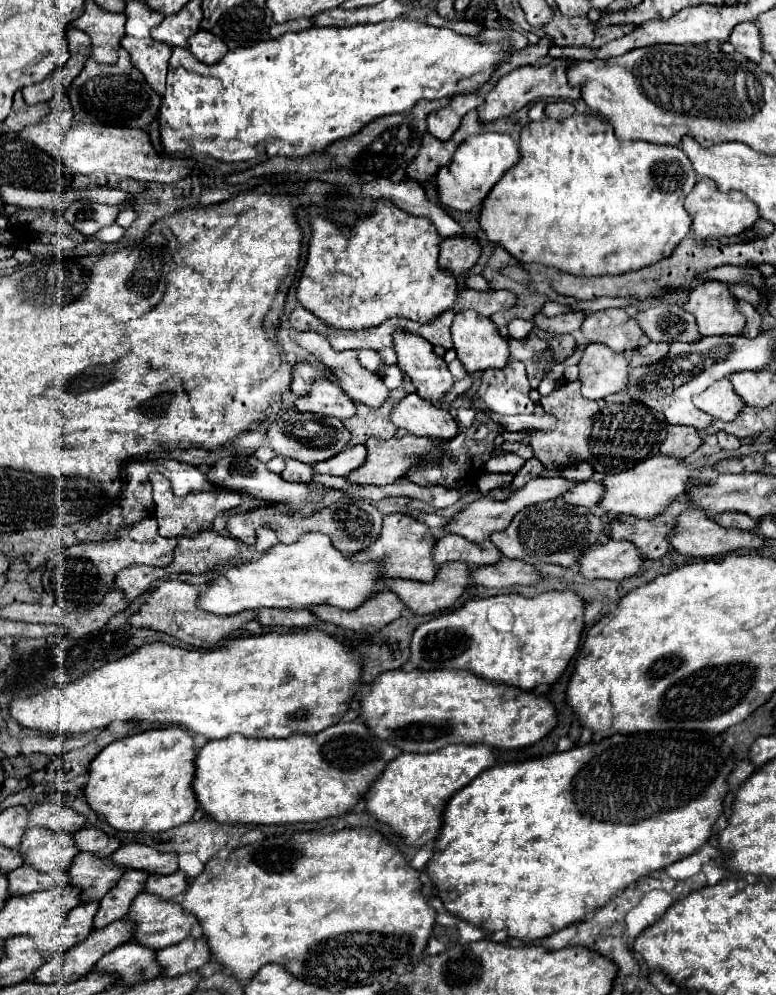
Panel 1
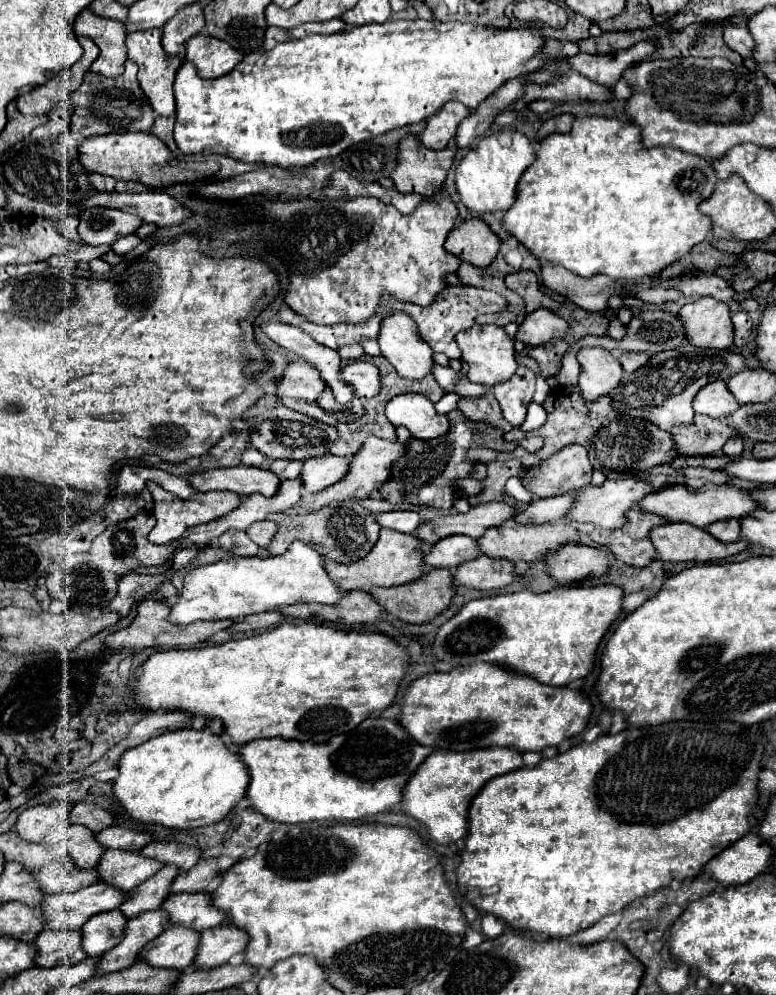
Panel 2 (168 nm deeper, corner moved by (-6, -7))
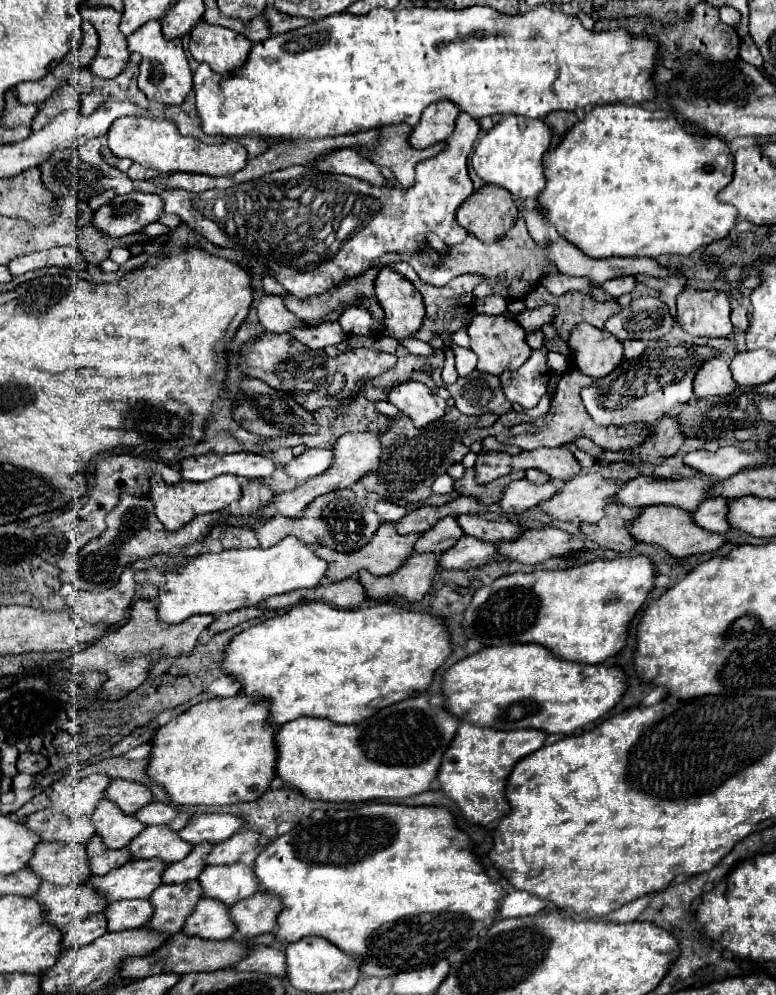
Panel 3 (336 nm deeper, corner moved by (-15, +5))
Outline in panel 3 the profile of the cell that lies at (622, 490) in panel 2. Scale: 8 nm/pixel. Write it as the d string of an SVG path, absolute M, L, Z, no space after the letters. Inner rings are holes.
M590 472L590 474L578 474L572 480L564 482L564 486L558 490L558 494L546 502L540 504L544 512L558 520L570 520L570 522L598 522L604 518L604 508L610 504L610 500L616 496L620 490L620 482L616 482L610 476L604 476L600 472Z

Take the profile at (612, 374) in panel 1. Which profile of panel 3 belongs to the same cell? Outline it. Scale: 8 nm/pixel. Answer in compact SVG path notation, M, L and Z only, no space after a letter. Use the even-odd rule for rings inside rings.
M578 324L568 340L576 368L590 378L604 378L624 360L622 342L610 332L590 324Z

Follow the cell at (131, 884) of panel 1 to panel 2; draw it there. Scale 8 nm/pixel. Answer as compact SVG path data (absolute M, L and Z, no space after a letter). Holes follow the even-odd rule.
M163 866L161 872L139 884L137 890L129 894L129 898L119 908L127 918L133 918L145 910L157 910L165 898L171 894L171 882L179 874L175 866Z

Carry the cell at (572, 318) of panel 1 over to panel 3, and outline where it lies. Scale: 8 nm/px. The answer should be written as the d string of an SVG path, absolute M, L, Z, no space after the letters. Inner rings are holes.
M544 304L540 308L534 308L534 310L524 310L516 316L516 320L520 322L520 326L530 334L530 332L536 332L540 330L544 324L550 324L552 322L552 316L556 314L556 308L552 308L552 304Z

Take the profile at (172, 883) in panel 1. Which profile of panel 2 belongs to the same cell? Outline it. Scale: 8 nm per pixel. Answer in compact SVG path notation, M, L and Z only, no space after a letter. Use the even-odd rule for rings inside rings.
M205 858L199 860L195 864L195 868L187 870L187 872L179 872L179 876L173 880L171 892L203 892L207 890L209 882L219 876L219 868L217 868L217 860L219 858Z

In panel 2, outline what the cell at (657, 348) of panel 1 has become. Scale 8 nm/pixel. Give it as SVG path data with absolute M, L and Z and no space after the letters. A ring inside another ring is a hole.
M625 352L619 362L623 364L623 370L625 372L635 372L637 368L641 368L645 362L647 362L647 354L641 354L641 352Z

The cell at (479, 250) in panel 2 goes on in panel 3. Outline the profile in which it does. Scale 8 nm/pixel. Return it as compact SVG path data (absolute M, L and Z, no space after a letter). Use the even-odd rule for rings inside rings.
M486 184L464 200L458 208L456 220L480 242L494 244L514 228L516 214L518 210L512 196L500 186Z

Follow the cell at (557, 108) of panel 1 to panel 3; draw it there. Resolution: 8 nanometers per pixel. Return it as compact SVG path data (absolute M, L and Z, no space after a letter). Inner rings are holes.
M552 112L544 120L552 128L554 136L562 136L568 128L572 128L578 122L578 116L574 112Z

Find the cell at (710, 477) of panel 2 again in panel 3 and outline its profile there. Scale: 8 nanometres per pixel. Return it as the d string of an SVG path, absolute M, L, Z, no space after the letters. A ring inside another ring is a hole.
M680 454L666 458L666 460L664 460L662 464L658 464L656 470L654 470L654 476L656 476L656 478L660 478L660 476L668 476L668 478L672 478L672 476L694 476L694 474L698 474L698 472L696 472L692 466L684 464Z

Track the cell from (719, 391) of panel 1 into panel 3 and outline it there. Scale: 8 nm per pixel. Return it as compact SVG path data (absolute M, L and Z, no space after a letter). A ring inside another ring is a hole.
M710 358L704 362L694 378L694 394L698 398L728 396L736 390L736 382L730 374L730 366L722 358Z

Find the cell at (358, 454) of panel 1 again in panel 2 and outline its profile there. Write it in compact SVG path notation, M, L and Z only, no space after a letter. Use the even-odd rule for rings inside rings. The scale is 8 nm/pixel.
M317 456L309 458L303 464L301 472L301 482L307 492L321 492L323 488L339 482L347 474L347 462L349 458L339 458L339 456Z

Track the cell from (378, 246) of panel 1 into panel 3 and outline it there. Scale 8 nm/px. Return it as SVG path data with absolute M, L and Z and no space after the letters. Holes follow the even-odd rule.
M462 112L456 120L454 134L446 140L446 150L438 156L424 160L416 166L416 184L414 190L396 190L382 194L382 188L374 188L364 180L340 176L340 174L324 174L316 172L316 168L294 166L286 170L278 170L266 174L258 180L238 184L228 190L206 190L202 194L184 192L180 188L160 188L158 184L144 180L136 184L138 192L152 192L164 200L164 212L180 216L190 228L200 232L206 240L216 246L226 248L250 248L256 256L260 256L268 266L274 278L296 298L320 296L328 290L340 288L352 278L358 278L366 270L370 270L372 262L384 254L398 254L404 260L410 256L420 256L420 252L428 246L428 234L438 234L448 246L460 244L468 232L456 222L456 210L460 204L474 192L472 180L468 176L466 160L474 148L474 140L480 134L480 120Z

